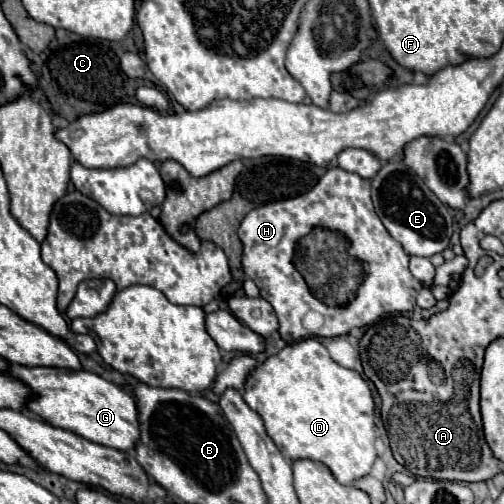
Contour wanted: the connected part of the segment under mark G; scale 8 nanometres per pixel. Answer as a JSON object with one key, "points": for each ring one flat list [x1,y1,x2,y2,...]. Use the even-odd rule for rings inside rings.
{"points":[[10,365,10,371,36,393,36,399,28,403,28,409,44,421,78,433,88,441,114,447,118,451,132,451,140,443,138,407,134,395,106,381,104,377,90,371,70,371,52,367,28,369,20,365]]}

